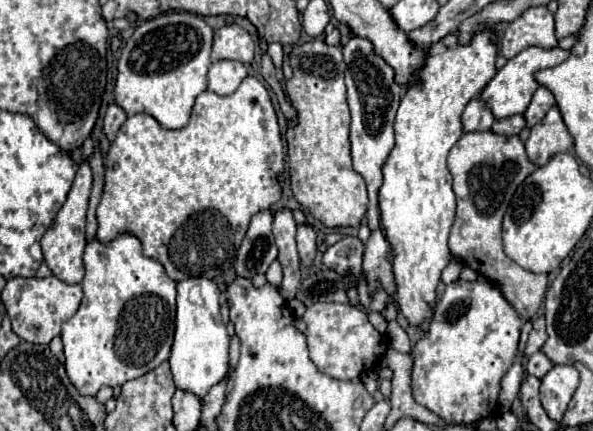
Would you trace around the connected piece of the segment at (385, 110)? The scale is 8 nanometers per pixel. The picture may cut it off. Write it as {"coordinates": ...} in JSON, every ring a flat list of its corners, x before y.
{"coordinates":[[351,34,349,42,343,46,343,60,347,64,345,84,347,84,347,104,351,110,351,158,353,168,365,178,369,190,369,230,379,228,379,206,377,206,377,190,381,186,381,168,385,158,389,156,395,140,393,140,393,120,405,86,395,82,395,70,375,52,371,40]]}

